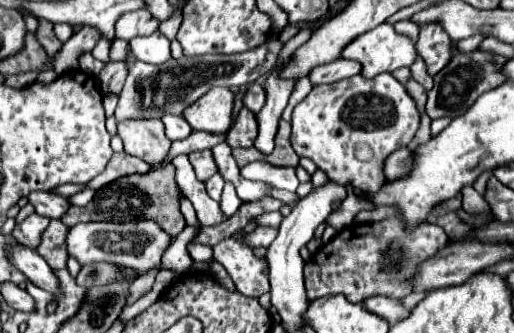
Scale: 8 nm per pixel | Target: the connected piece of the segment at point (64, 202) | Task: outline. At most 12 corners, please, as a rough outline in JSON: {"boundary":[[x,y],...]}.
{"boundary":[[31,192],[39,216],[61,218],[71,206],[55,192]]}

